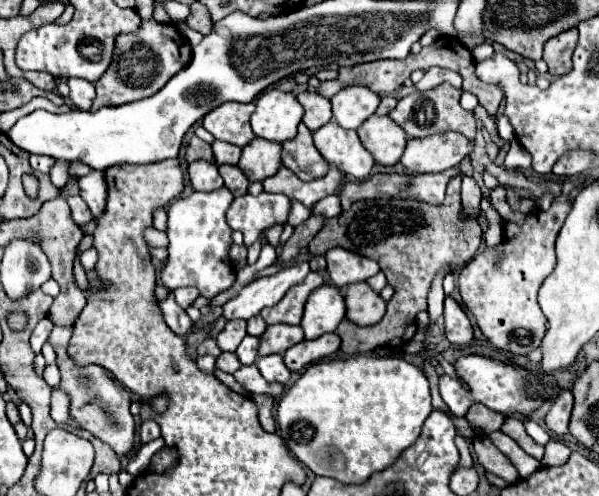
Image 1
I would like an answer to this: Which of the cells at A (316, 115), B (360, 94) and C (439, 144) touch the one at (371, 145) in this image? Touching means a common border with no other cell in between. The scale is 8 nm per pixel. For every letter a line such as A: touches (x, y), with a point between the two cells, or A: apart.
A: apart
B: touches (365, 120)
C: touches (404, 149)

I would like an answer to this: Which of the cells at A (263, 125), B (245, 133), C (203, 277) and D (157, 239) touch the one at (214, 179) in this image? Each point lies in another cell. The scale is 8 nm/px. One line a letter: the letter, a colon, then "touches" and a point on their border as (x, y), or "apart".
A: apart
B: apart
C: touches (208, 191)
D: apart

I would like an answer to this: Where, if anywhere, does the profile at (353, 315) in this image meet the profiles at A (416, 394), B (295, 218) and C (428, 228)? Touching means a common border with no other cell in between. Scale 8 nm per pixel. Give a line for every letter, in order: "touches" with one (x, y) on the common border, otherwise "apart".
A: apart
B: apart
C: touches (367, 325)

